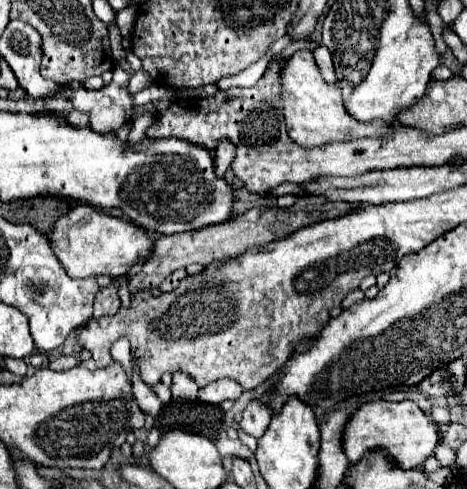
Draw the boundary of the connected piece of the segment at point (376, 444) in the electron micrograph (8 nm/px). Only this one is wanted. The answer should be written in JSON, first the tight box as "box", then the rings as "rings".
{"box":[343,400,437,468],"rings":[[[375,400],[361,404],[355,414],[347,420],[347,426],[343,430],[343,452],[347,454],[349,464],[361,462],[363,454],[369,450],[383,450],[387,458],[403,468],[423,468],[425,460],[433,454],[437,446],[437,426],[421,412],[421,408],[411,402],[387,402],[387,400]]]}

